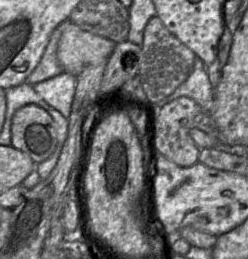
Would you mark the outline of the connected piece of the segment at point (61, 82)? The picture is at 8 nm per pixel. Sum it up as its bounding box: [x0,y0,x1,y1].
[33,72,77,119]

